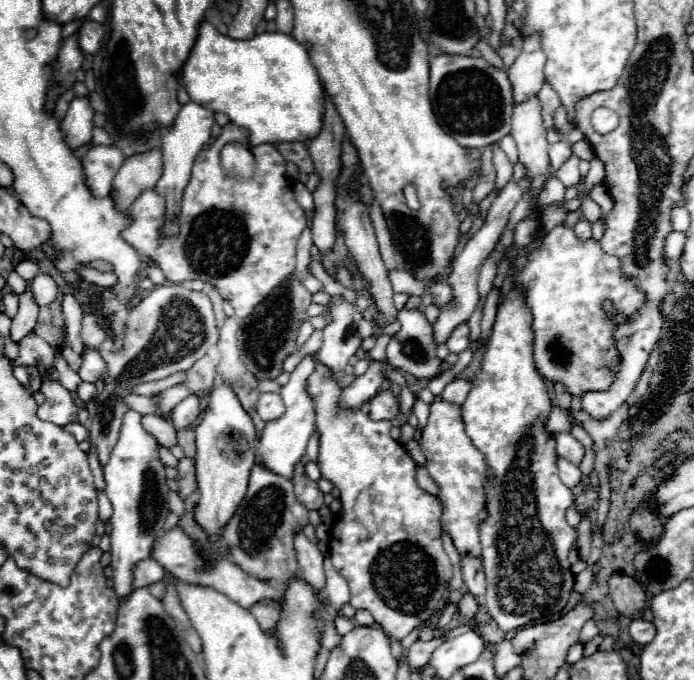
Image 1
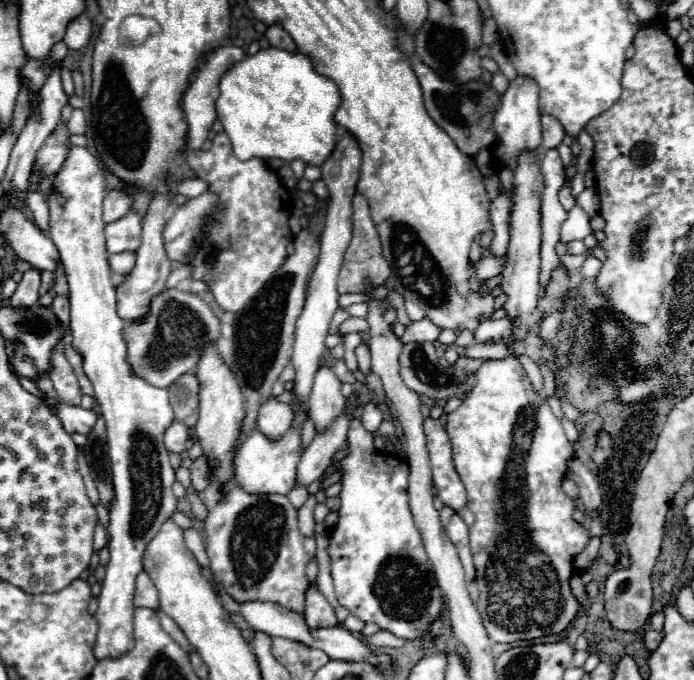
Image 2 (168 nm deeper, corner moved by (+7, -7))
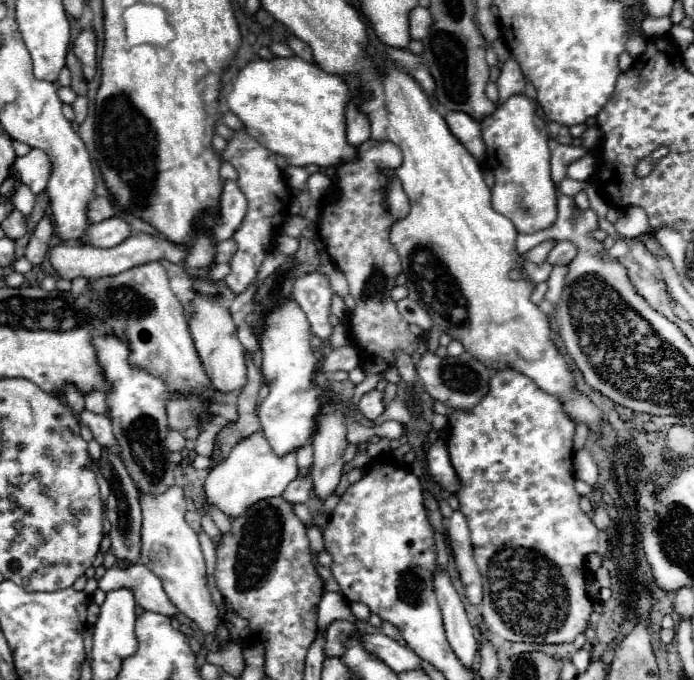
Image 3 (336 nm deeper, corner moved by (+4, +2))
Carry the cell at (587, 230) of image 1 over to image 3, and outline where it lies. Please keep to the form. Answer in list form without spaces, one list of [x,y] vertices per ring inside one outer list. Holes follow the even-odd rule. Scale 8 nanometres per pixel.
[[[558,241],[558,245],[550,251],[550,255],[548,255],[546,261],[550,265],[568,265],[576,257],[576,253],[578,253],[578,249],[572,243]]]

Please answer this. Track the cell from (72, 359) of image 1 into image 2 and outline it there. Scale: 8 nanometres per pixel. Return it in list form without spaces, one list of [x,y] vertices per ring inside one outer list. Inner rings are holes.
[[[71,148],[65,164],[57,172],[53,194],[47,196],[49,210],[51,210],[51,230],[49,236],[55,242],[61,262],[67,272],[69,282],[69,302],[71,302],[71,336],[73,336],[73,348],[83,356],[83,370],[93,382],[95,398],[99,402],[99,412],[103,414],[107,422],[107,446],[111,456],[111,468],[113,468],[113,498],[109,502],[109,552],[111,558],[107,562],[103,588],[99,594],[99,608],[97,608],[97,644],[95,644],[95,656],[107,658],[107,656],[121,656],[129,652],[135,644],[133,640],[133,590],[135,590],[135,578],[143,570],[143,554],[151,538],[161,530],[163,522],[171,518],[175,512],[177,500],[171,492],[171,484],[175,482],[175,470],[169,464],[167,448],[163,446],[163,432],[173,422],[173,408],[169,404],[169,394],[165,388],[157,388],[147,384],[141,378],[135,378],[131,374],[129,364],[125,362],[125,340],[121,336],[121,330],[125,326],[123,318],[117,314],[117,302],[115,302],[115,278],[109,268],[109,254],[105,248],[105,222],[101,216],[101,202],[107,194],[107,180],[105,180],[105,168],[103,164],[87,150],[87,148]],[[57,194],[61,194],[67,202],[57,202]]]

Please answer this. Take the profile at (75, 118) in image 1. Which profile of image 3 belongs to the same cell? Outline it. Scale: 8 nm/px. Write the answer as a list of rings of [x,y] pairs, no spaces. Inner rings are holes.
[[[32,149],[28,155],[16,157],[16,161],[12,163],[10,169],[14,169],[20,183],[28,185],[30,191],[34,195],[38,195],[46,189],[46,183],[50,177],[50,159],[44,151]]]

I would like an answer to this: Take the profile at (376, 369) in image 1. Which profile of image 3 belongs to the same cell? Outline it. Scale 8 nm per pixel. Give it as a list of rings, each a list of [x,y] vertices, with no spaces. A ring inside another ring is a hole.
[[[296,477],[282,493],[282,499],[290,501],[290,505],[306,503],[312,491],[312,479],[310,477]]]

